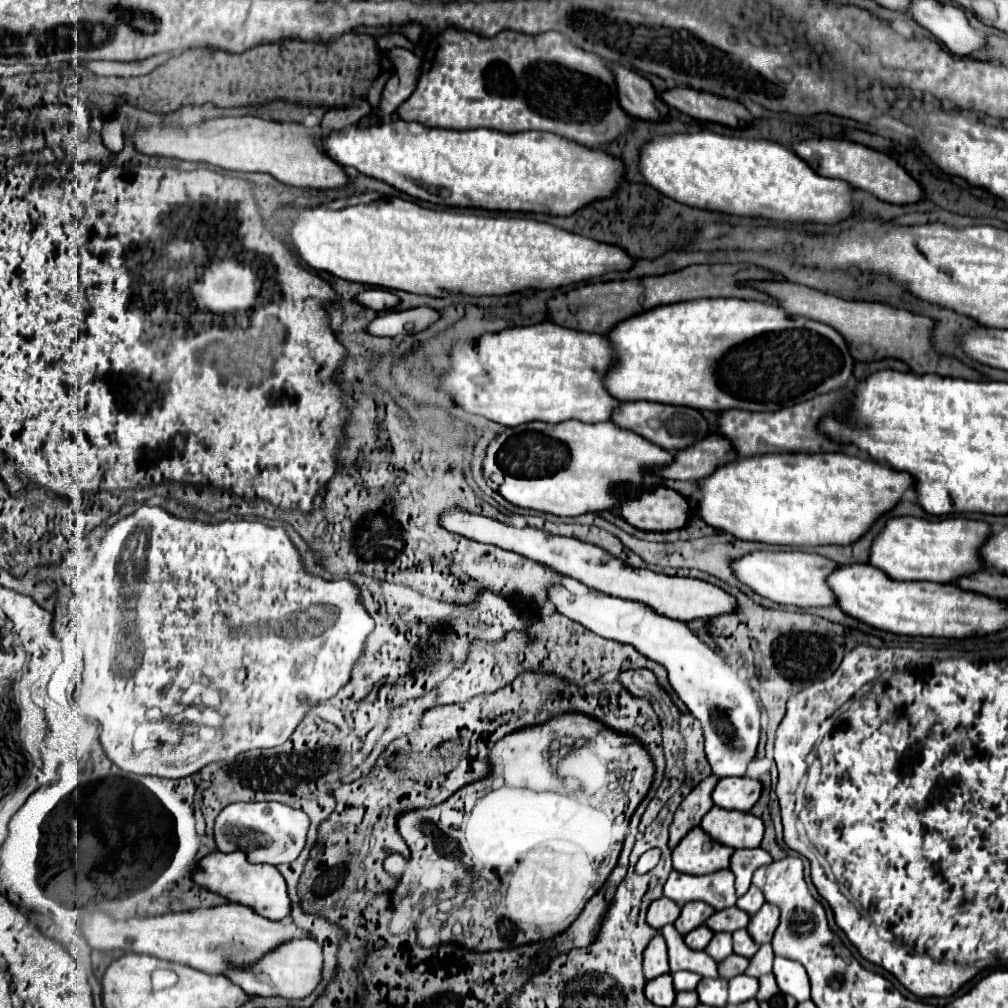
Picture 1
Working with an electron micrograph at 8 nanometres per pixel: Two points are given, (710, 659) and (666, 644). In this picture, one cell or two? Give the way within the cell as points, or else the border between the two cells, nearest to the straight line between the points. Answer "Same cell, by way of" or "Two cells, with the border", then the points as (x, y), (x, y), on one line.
Same cell, by way of (688, 659)

